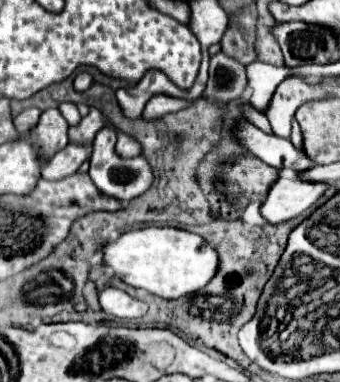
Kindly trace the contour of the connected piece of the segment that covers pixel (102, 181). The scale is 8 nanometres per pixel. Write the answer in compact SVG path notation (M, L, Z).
M104 127L94 139L94 153L90 157L90 179L102 195L118 201L130 201L149 187L136 187L136 182L126 182L126 159L115 152L116 129Z

